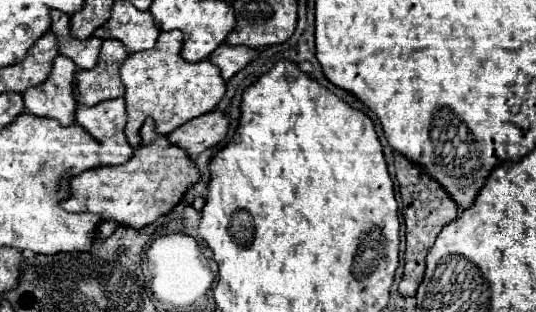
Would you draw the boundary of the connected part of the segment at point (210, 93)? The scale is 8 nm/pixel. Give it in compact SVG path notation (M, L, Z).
M162 31L154 49L130 55L120 69L126 85L126 137L132 147L140 145L140 127L146 117L156 121L156 131L162 135L172 133L180 125L210 113L216 109L226 93L226 81L220 77L220 69L210 61L188 63L182 59L182 31Z

